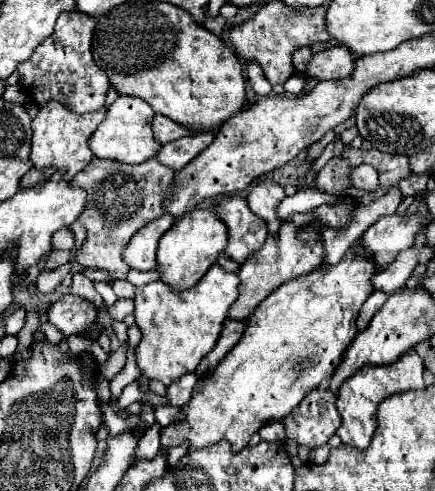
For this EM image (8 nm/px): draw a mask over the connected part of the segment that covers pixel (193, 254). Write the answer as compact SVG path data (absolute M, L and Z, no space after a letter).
M194 209L180 219L162 235L158 247L158 271L164 283L170 283L172 289L190 289L198 283L198 279L208 271L216 257L228 245L228 227L214 217L214 209Z

